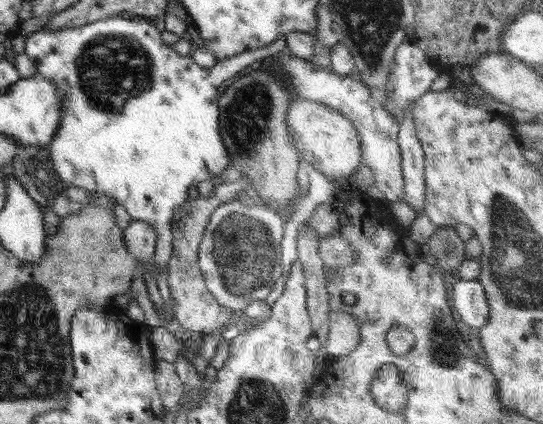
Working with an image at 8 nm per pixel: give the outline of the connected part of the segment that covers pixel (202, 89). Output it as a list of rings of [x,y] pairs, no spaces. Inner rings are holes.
[[[108,17],[74,29],[46,31],[41,28],[34,31],[26,39],[24,54],[28,55],[37,73],[52,82],[64,96],[60,123],[47,147],[50,167],[60,179],[57,185],[69,193],[77,188],[89,192],[104,191],[104,195],[123,205],[133,220],[151,224],[157,233],[153,255],[157,265],[157,286],[166,304],[171,299],[167,276],[173,252],[170,223],[174,210],[188,199],[190,187],[220,176],[228,167],[232,168],[218,133],[218,88],[248,66],[257,66],[264,58],[284,50],[286,41],[284,36],[278,36],[268,47],[238,53],[205,69],[190,56],[182,57],[166,45],[161,33],[158,20],[142,17],[132,21],[132,18]]]

